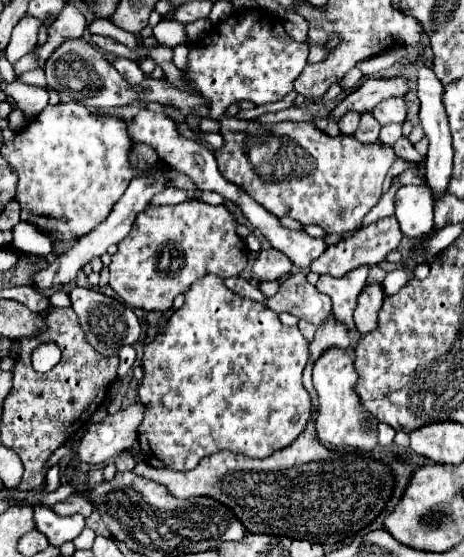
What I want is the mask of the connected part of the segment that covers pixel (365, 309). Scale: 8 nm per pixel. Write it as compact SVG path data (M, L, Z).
M368 285L358 297L358 307L354 311L354 323L358 333L368 333L376 329L378 321L378 311L382 307L384 293L380 285Z

